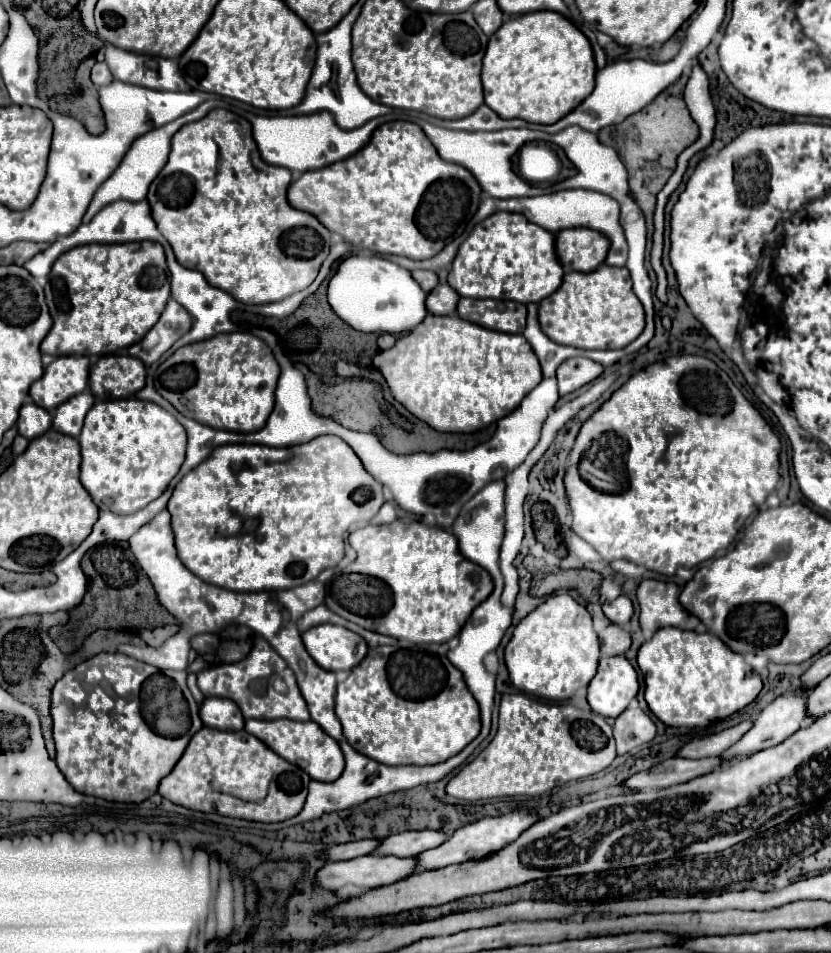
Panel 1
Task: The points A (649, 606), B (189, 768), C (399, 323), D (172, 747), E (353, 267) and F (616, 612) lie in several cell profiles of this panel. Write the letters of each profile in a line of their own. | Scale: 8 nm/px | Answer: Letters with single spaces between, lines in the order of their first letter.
A
B
C E
D
F

